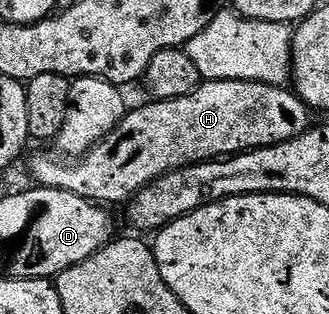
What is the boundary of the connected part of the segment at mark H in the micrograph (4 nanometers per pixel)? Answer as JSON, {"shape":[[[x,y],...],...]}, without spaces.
{"shape":[[[202,82],[190,95],[178,99],[149,101],[146,102],[146,107],[141,107],[138,111],[130,110],[115,130],[110,131],[100,143],[74,162],[77,163],[74,167],[60,167],[57,163],[49,163],[47,156],[37,155],[29,171],[37,178],[35,180],[40,186],[58,187],[61,191],[70,191],[98,205],[110,205],[109,203],[125,205],[148,183],[154,183],[168,171],[177,171],[180,167],[188,167],[191,163],[231,157],[241,152],[297,139],[302,132],[308,130],[311,111],[304,100],[293,97],[287,105],[287,113],[280,113],[279,110],[267,107],[261,102],[257,91],[258,88],[251,83]]]}

